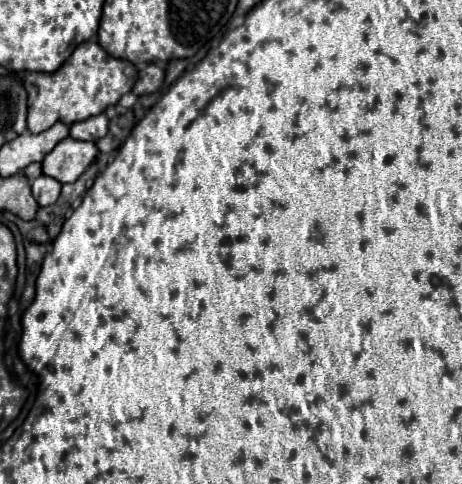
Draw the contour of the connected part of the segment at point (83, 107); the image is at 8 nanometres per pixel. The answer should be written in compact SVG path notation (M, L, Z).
M88 40L80 44L56 72L22 72L20 78L28 90L28 130L38 134L48 130L54 122L70 126L102 114L108 106L114 106L126 92L132 90L132 84L136 82L136 66L128 60L108 56L98 42Z

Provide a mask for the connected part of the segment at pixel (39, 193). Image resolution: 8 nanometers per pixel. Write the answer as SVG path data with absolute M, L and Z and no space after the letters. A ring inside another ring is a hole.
M44 174L32 182L32 194L40 206L54 204L56 198L60 196L60 188L62 188L62 184L56 178L50 178Z

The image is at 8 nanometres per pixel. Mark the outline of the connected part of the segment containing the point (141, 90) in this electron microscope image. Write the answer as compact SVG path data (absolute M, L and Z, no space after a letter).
M148 64L146 68L140 70L138 74L138 82L134 86L134 94L142 96L142 94L150 94L150 92L156 92L164 82L164 70L158 68L156 64Z

